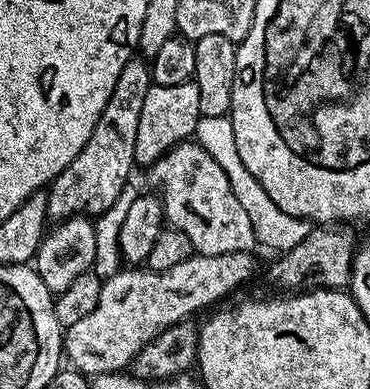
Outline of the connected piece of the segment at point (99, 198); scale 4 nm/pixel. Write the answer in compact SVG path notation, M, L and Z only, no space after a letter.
M133 59L121 67L121 75L117 75L117 83L113 83L113 95L109 95L105 111L101 111L93 135L89 135L89 143L81 147L81 155L77 155L77 159L73 159L73 163L69 163L69 167L65 167L46 190L48 218L98 215L117 203L121 187L136 168L137 123L141 119L145 95L149 95L152 84L151 67L146 60Z

